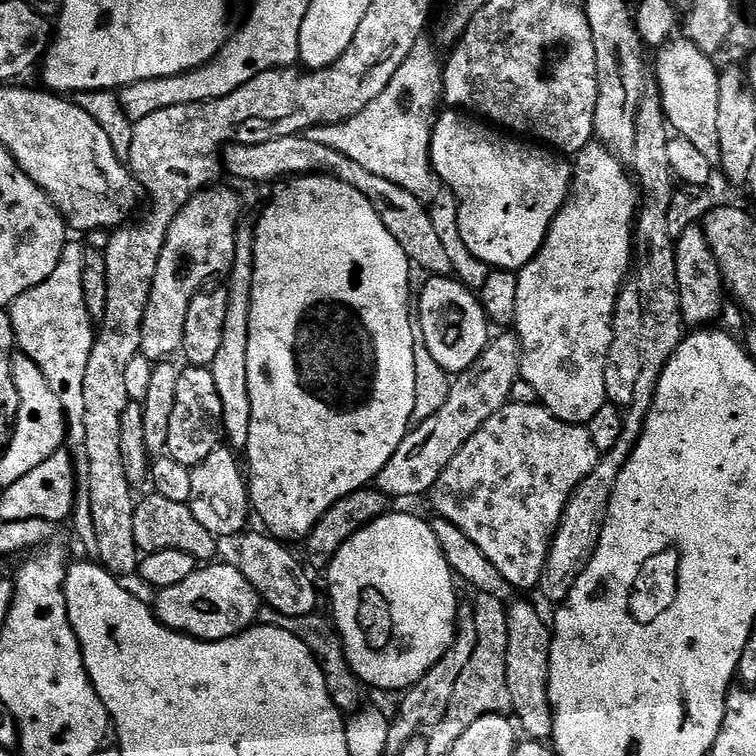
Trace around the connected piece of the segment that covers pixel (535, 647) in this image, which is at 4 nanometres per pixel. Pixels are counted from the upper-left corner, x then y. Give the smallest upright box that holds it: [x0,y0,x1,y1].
[506,599,552,741]

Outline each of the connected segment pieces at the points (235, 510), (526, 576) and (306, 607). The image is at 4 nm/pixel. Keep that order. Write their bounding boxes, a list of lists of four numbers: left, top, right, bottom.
[[187,446,249,538],[430,402,601,589],[238,531,317,615]]

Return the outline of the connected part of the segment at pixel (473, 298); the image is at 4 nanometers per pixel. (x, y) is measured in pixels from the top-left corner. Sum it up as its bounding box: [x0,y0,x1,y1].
[418,276,490,374]

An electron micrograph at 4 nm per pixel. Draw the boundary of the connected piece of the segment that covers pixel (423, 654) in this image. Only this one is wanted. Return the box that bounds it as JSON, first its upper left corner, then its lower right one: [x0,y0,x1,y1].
[327,512,458,694]

